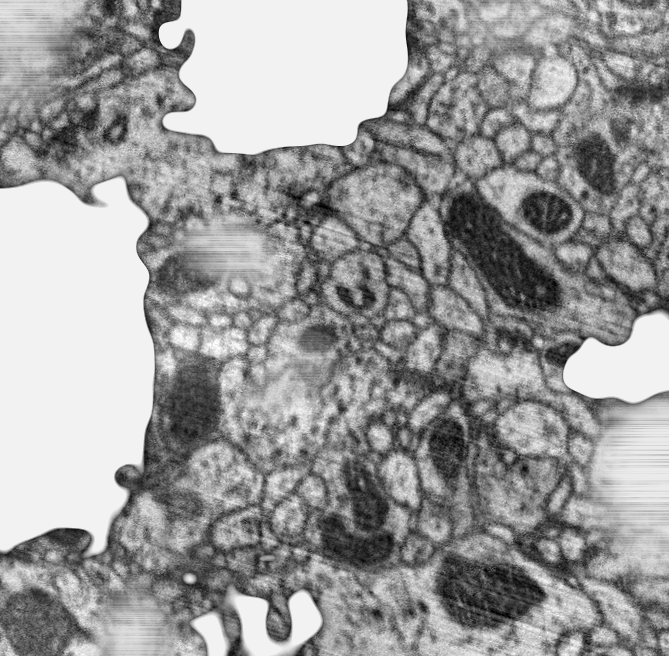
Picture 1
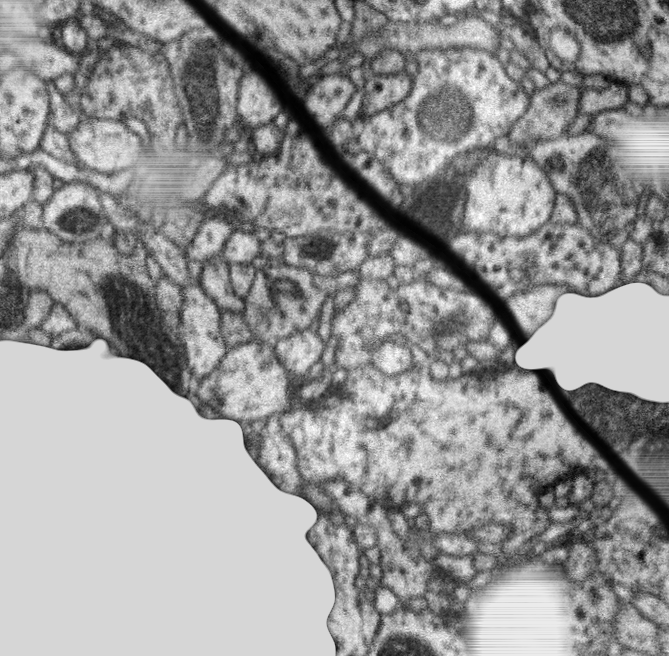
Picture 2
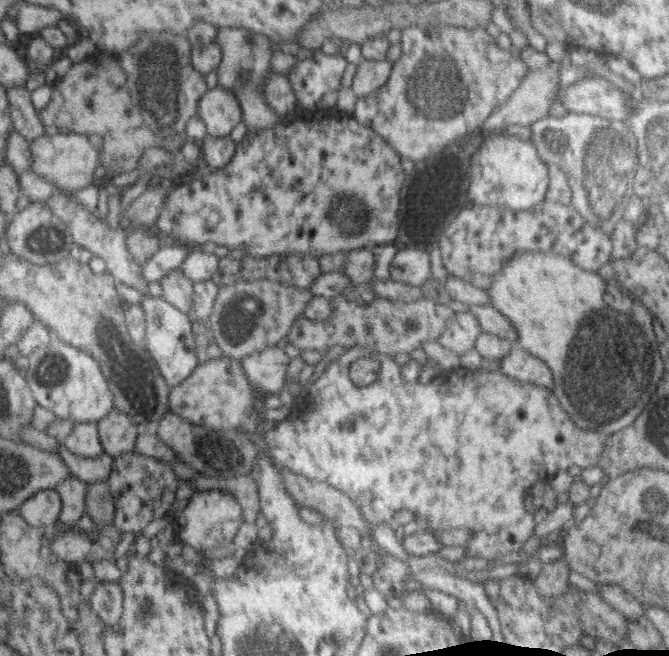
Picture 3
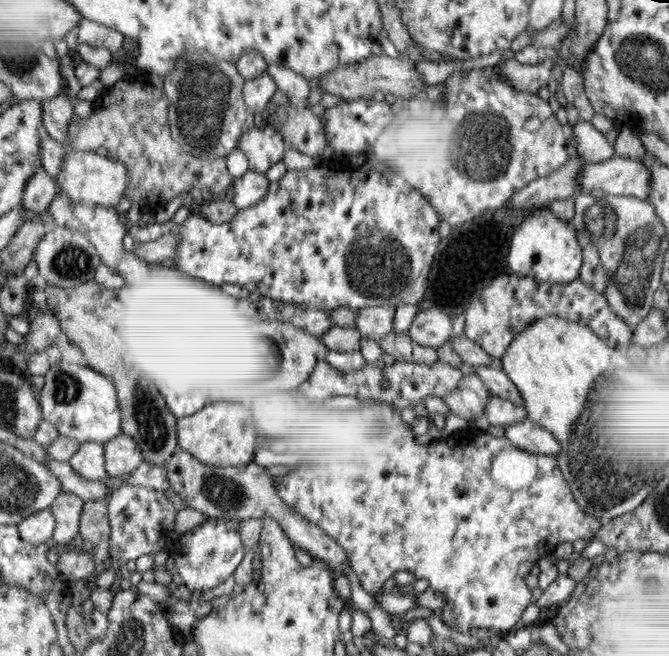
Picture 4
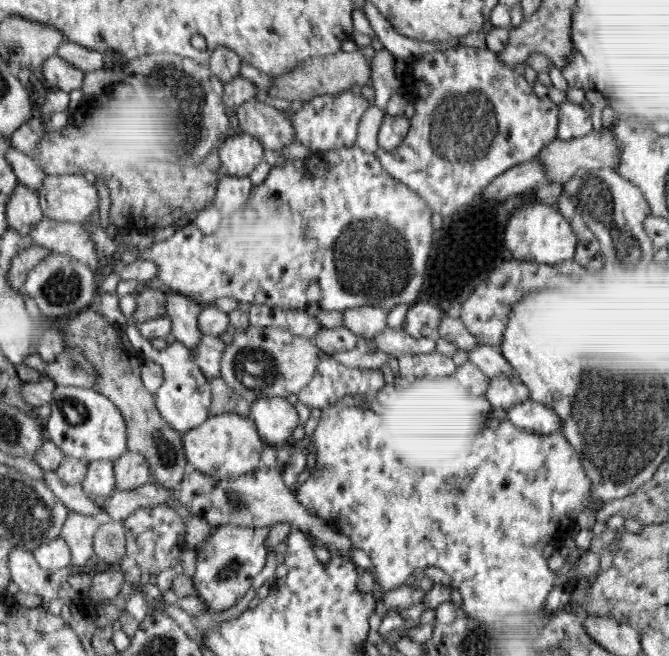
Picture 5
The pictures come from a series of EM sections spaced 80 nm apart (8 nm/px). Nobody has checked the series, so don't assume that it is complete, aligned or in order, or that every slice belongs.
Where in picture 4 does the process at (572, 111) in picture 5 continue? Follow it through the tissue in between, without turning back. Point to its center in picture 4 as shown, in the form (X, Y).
(593, 147)

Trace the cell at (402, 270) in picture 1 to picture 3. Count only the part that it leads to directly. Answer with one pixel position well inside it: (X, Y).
(178, 288)

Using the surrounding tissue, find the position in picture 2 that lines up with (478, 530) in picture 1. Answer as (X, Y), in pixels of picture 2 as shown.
(177, 49)

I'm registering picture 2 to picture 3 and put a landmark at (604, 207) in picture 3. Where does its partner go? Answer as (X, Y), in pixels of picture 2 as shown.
(610, 233)

